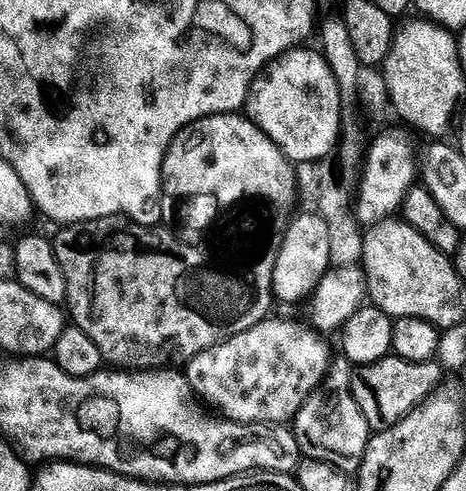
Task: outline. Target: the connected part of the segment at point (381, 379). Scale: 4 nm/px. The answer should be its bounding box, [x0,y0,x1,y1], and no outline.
[352,357,441,433]

